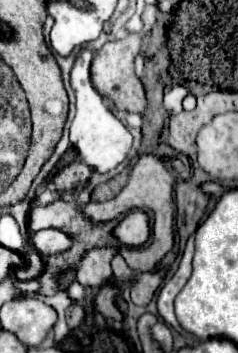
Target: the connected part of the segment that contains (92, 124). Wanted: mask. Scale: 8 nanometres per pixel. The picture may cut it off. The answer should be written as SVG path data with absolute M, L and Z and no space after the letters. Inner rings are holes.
M82 47L74 53L70 83L72 83L74 95L76 95L76 117L70 125L70 143L80 153L82 163L86 163L92 171L106 173L106 171L118 167L126 159L126 155L130 151L130 145L132 145L132 135L128 133L124 123L120 123L120 119L116 119L112 115L112 111L104 105L104 99L92 87L90 61L92 61L92 51L90 49Z

